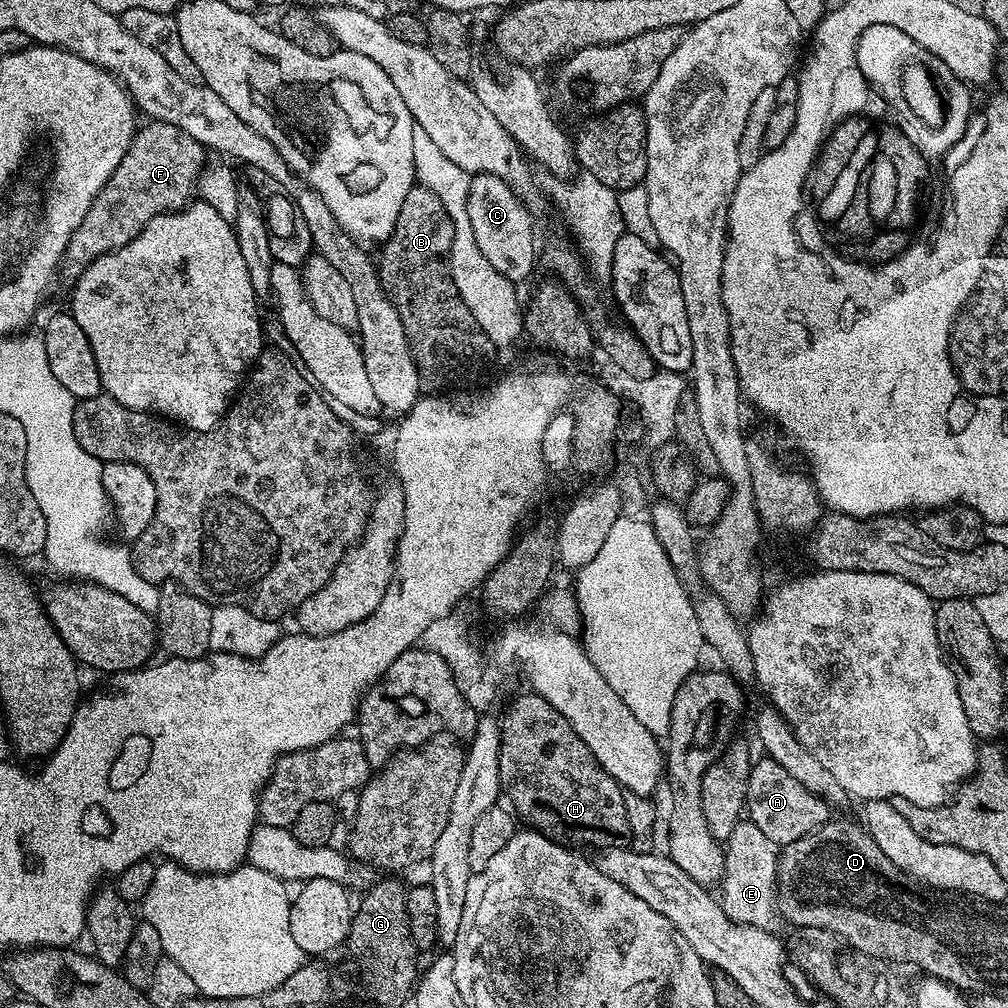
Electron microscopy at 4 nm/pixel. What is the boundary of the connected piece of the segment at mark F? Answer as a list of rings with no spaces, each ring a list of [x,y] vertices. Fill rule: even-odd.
[[[149,119],[147,123],[145,128],[143,125],[132,137],[132,144],[126,150],[118,170],[94,198],[86,218],[82,218],[82,222],[76,227],[76,233],[66,246],[64,257],[60,259],[59,271],[62,273],[62,280],[64,276],[68,286],[75,285],[76,279],[99,256],[129,244],[155,216],[161,216],[163,212],[176,212],[179,208],[186,207],[197,195],[198,181],[201,179],[206,163],[206,157],[204,157],[206,149],[197,140],[190,138],[186,130],[178,130],[178,126],[170,126],[170,122]]]

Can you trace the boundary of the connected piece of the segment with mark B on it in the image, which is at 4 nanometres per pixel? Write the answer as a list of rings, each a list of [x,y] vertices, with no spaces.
[[[413,186],[402,202],[402,210],[390,238],[383,243],[384,253],[378,256],[378,267],[384,292],[398,310],[398,318],[402,318],[402,330],[406,330],[408,345],[418,370],[420,391],[424,394],[444,394],[457,386],[467,385],[464,383],[471,376],[478,375],[491,362],[494,353],[490,338],[486,338],[486,330],[478,326],[478,318],[470,314],[466,302],[462,302],[458,286],[454,286],[448,261],[453,246],[454,222],[450,214],[446,214],[446,206],[442,206],[442,200],[430,190]]]

